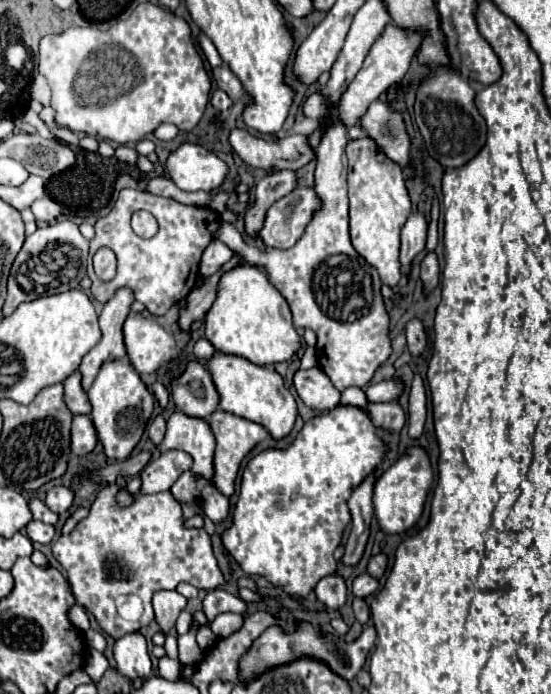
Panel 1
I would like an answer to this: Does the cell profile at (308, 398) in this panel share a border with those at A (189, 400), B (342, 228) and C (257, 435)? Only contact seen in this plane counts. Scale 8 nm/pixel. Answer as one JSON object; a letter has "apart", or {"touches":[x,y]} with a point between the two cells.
{"A":"apart","B":{"touches":[329,378]},"C":"apart"}

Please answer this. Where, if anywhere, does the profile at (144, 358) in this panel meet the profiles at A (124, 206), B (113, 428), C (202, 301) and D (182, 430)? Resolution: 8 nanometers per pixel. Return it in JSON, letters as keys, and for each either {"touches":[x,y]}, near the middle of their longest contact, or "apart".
{"A":{"touches":[161,314]},"B":{"touches":[134,367]},"C":{"touches":[178,325]},"D":"apart"}

